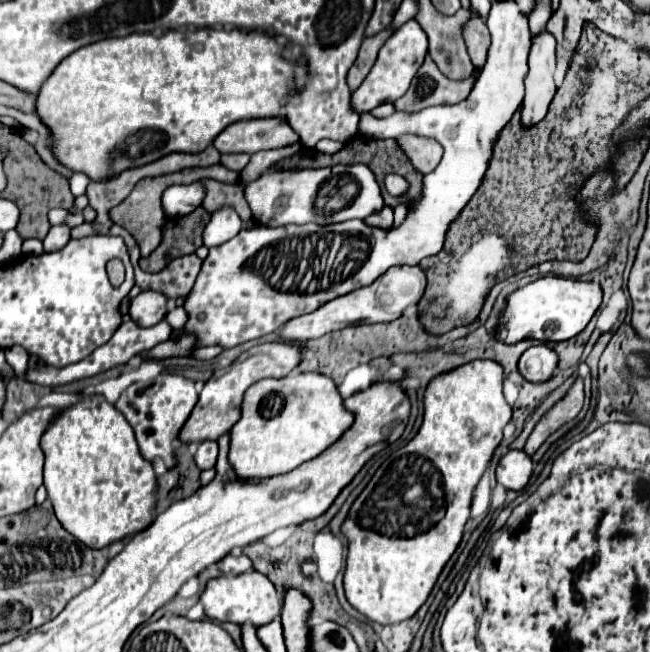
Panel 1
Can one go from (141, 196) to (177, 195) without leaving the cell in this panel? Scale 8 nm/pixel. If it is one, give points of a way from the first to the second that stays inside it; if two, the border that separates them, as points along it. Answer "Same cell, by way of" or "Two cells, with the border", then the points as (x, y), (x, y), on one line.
Two cells, with the border (168, 220), (161, 205), (161, 197), (166, 188), (173, 185), (188, 185), (201, 181)

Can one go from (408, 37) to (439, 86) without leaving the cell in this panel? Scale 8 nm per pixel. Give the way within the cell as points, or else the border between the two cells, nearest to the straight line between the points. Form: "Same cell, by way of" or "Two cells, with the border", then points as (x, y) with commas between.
Two cells, with the border (394, 103), (398, 98), (406, 94), (414, 76), (418, 73), (426, 56), (429, 55)

